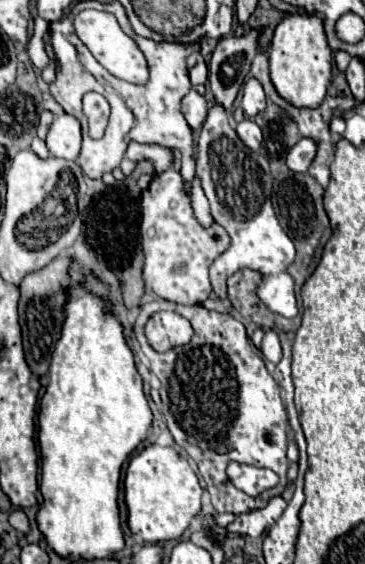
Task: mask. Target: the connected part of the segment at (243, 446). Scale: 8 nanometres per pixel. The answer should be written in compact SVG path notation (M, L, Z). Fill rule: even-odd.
M155 300L141 306L141 314L133 326L133 336L147 356L151 372L161 380L161 414L167 428L173 440L197 462L215 510L237 516L265 508L273 496L281 496L289 468L287 410L281 400L281 390L267 372L259 350L245 332L245 326L235 316L219 314L203 306L177 306L167 300ZM157 310L175 310L185 316L195 330L193 340L187 346L165 354L155 352L143 336L143 326L151 312ZM233 458L253 466L271 468L279 476L279 484L257 498L249 498L245 492L237 490L225 474L225 468Z

